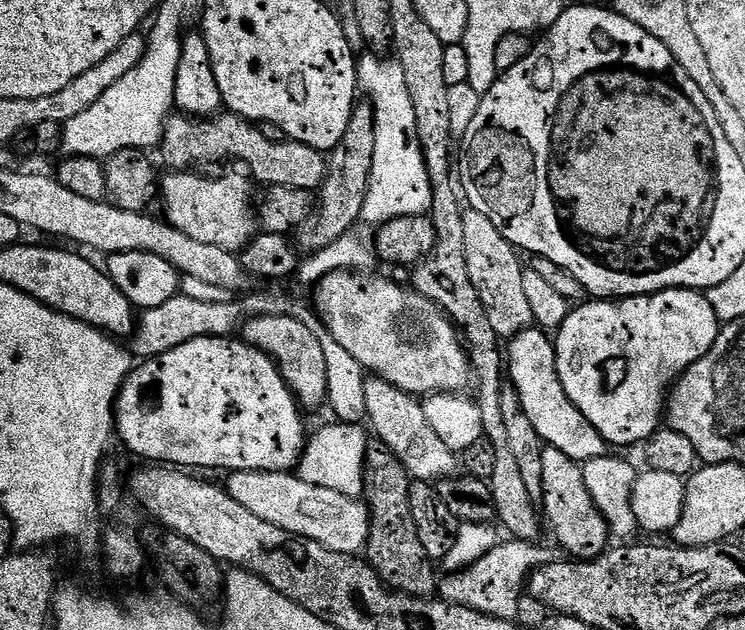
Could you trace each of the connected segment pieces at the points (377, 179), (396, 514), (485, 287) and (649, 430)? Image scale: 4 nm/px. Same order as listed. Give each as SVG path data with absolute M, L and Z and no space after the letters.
M364 54L356 65L356 79L374 110L374 166L364 209L360 215L366 225L379 226L403 216L423 216L432 206L432 183L426 170L424 152L418 142L414 122L414 102L406 90L406 74L395 59L380 54Z
M379 442L369 443L364 451L364 494L368 506L370 534L366 545L366 559L387 588L404 596L432 598L438 592L438 575L434 562L418 542L414 514L410 514L410 486L413 479L398 462L395 454Z
M469 207L462 218L463 247L466 266L470 270L470 282L474 290L478 290L478 298L482 298L482 306L486 310L486 318L490 318L490 326L494 326L494 334L502 338L516 336L522 330L533 327L530 314L530 302L526 299L522 287L522 274L525 265L520 265L521 253L486 218L486 214L478 214L478 210Z
M667 288L665 292L654 292L650 296L596 298L591 302L593 304L584 302L573 307L568 313L566 322L562 322L562 326L555 333L556 365L558 366L560 381L570 398L570 402L592 423L594 430L598 430L598 434L603 438L605 445L636 443L639 445L641 442L647 441L648 437L655 434L661 427L662 417L666 412L666 401L670 395L672 385L684 375L685 370L691 364L701 360L712 349L714 342L720 337L722 322L714 314L714 306L710 306L707 295L694 288Z

